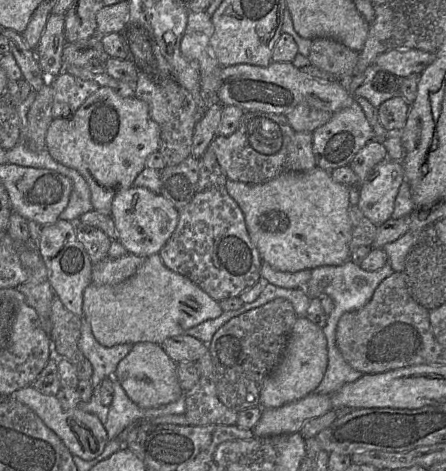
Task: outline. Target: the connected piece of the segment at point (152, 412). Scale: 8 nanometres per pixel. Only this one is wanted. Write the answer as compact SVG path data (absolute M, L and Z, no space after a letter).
M112 377L113 400L110 404L105 429L108 440L117 438L127 426L139 420L149 420L165 415L184 415L185 395L166 405L143 409L137 406L126 394L121 384Z

